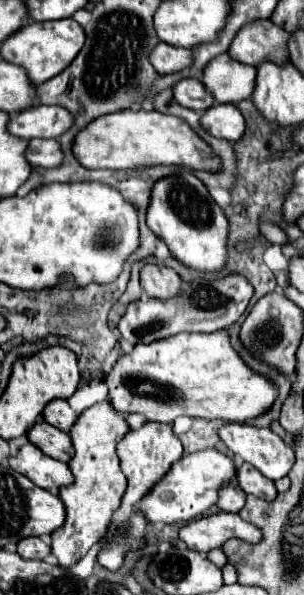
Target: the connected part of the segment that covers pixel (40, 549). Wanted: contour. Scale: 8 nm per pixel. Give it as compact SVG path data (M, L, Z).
M29 536L17 542L17 554L29 560L45 560L51 554L51 548L43 538Z

